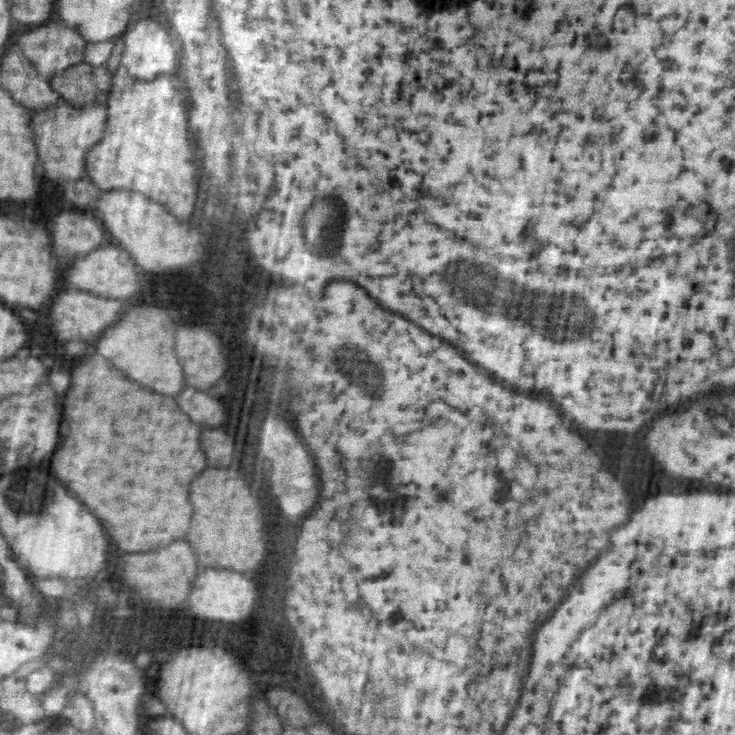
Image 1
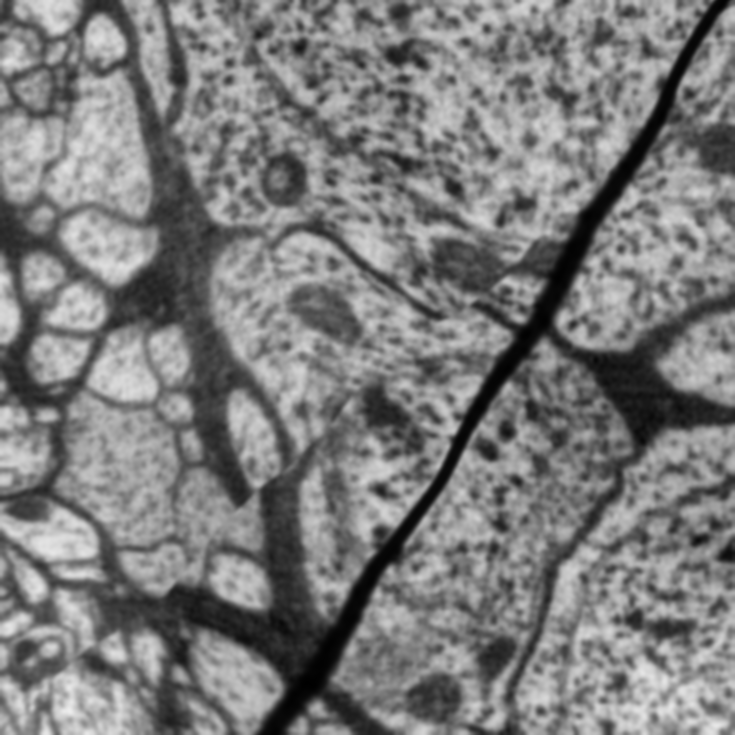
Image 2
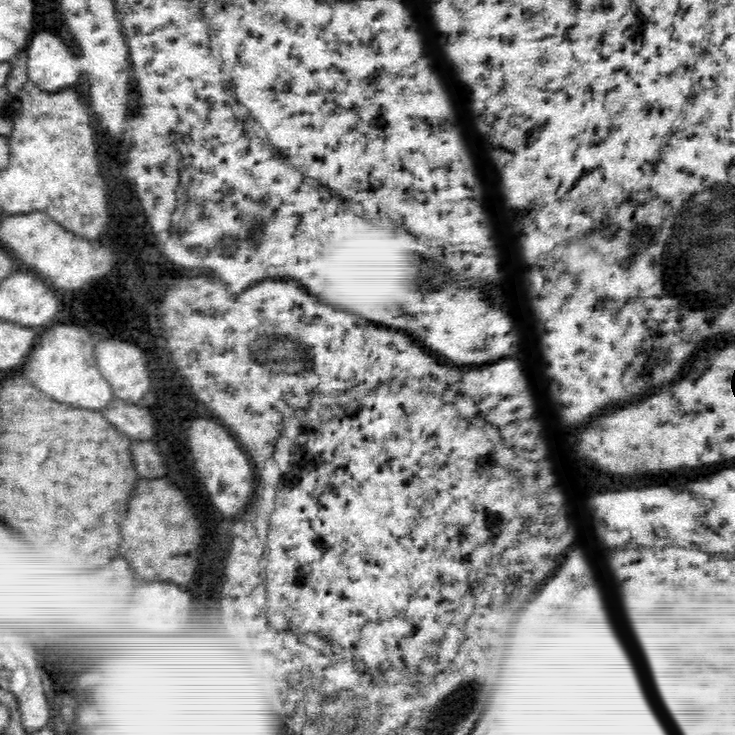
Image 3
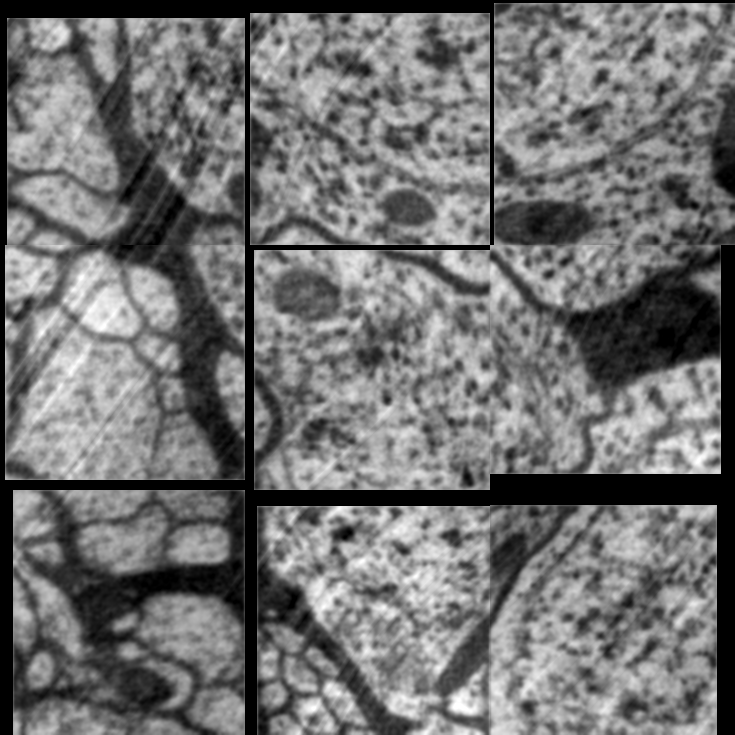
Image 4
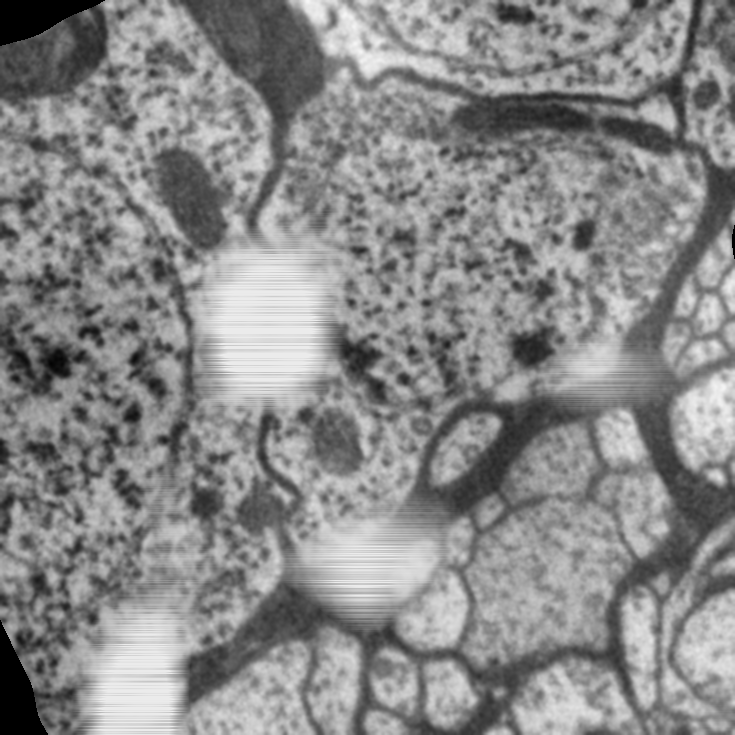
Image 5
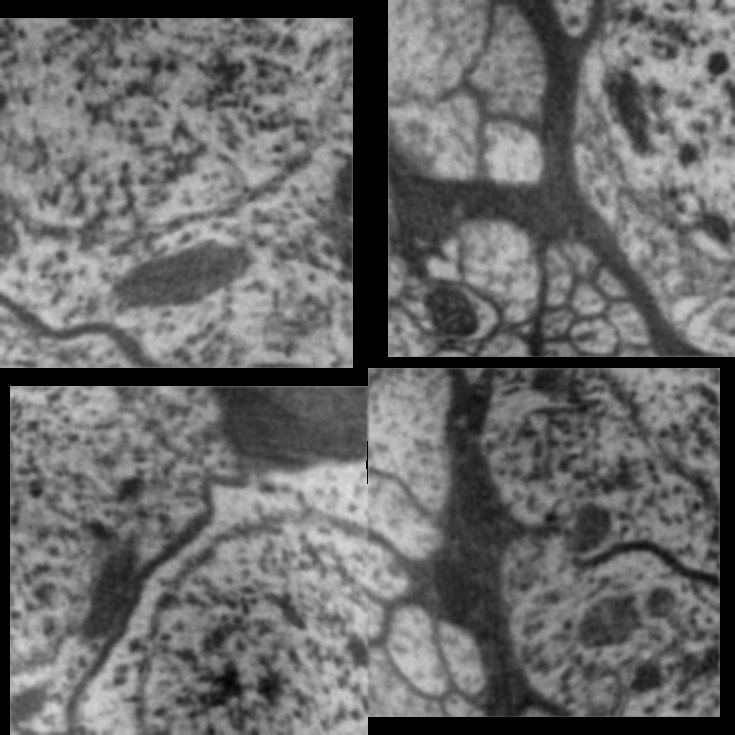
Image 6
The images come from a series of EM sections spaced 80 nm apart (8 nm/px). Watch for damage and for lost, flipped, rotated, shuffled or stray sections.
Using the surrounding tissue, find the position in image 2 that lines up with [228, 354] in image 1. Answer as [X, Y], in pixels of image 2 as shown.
[199, 335]

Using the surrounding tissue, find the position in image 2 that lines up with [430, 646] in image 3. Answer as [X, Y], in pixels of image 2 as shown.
[479, 589]

